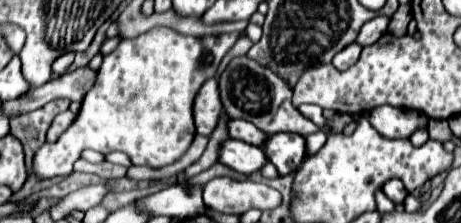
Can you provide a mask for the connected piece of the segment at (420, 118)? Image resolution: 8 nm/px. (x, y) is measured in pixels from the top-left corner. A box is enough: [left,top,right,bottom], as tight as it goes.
[368,104,428,138]

